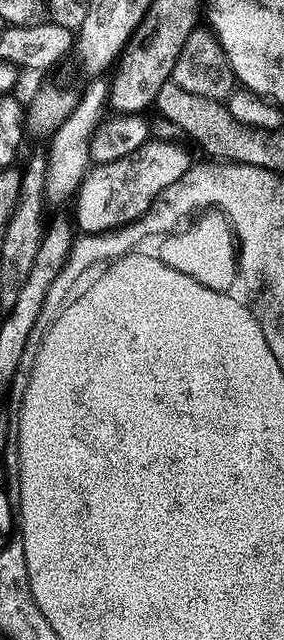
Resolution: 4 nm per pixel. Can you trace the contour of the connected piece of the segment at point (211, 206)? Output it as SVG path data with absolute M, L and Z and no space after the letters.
M213 200L195 202L189 211L174 220L171 232L159 238L161 259L170 268L176 269L194 280L204 281L208 277L232 279L237 273L236 243L233 230L226 215L220 210L220 203Z

